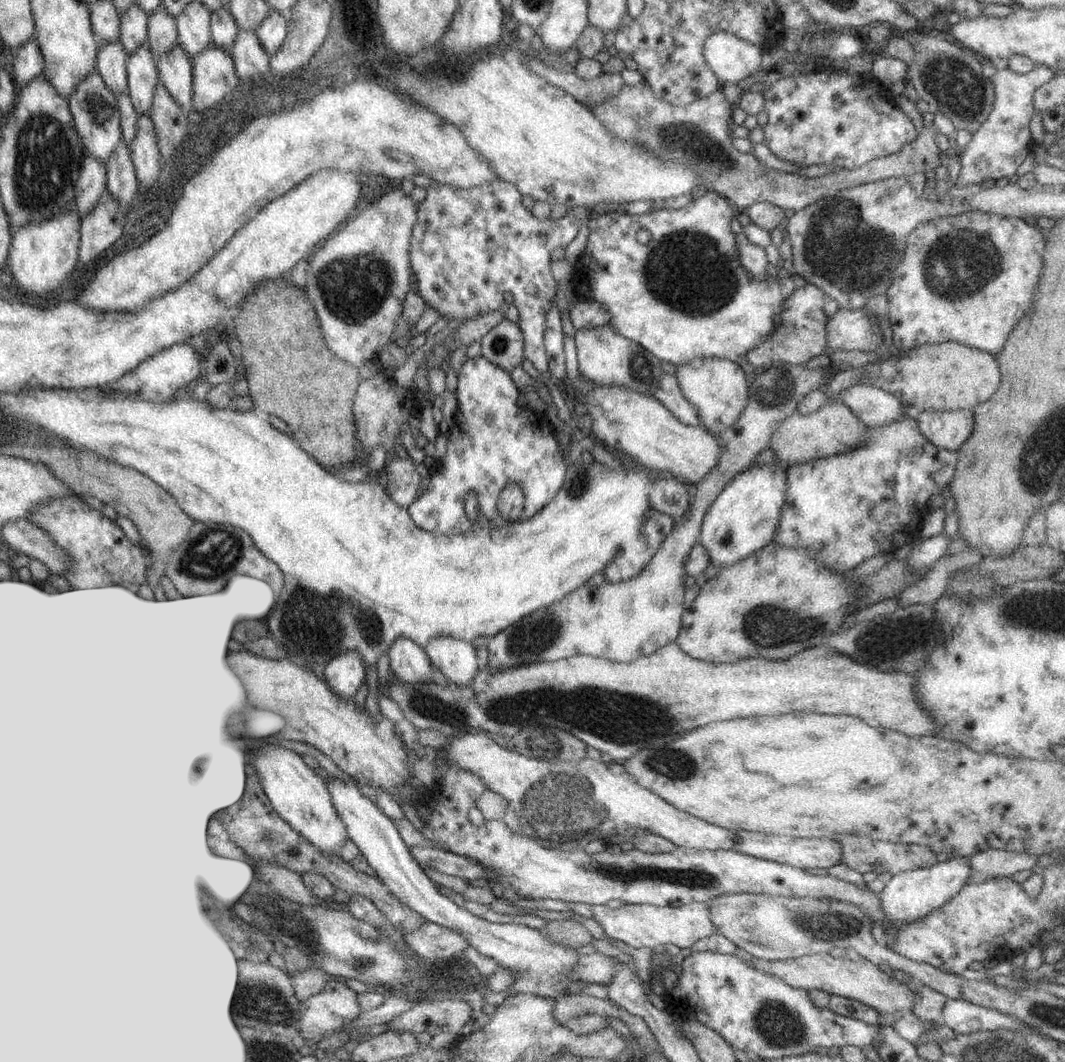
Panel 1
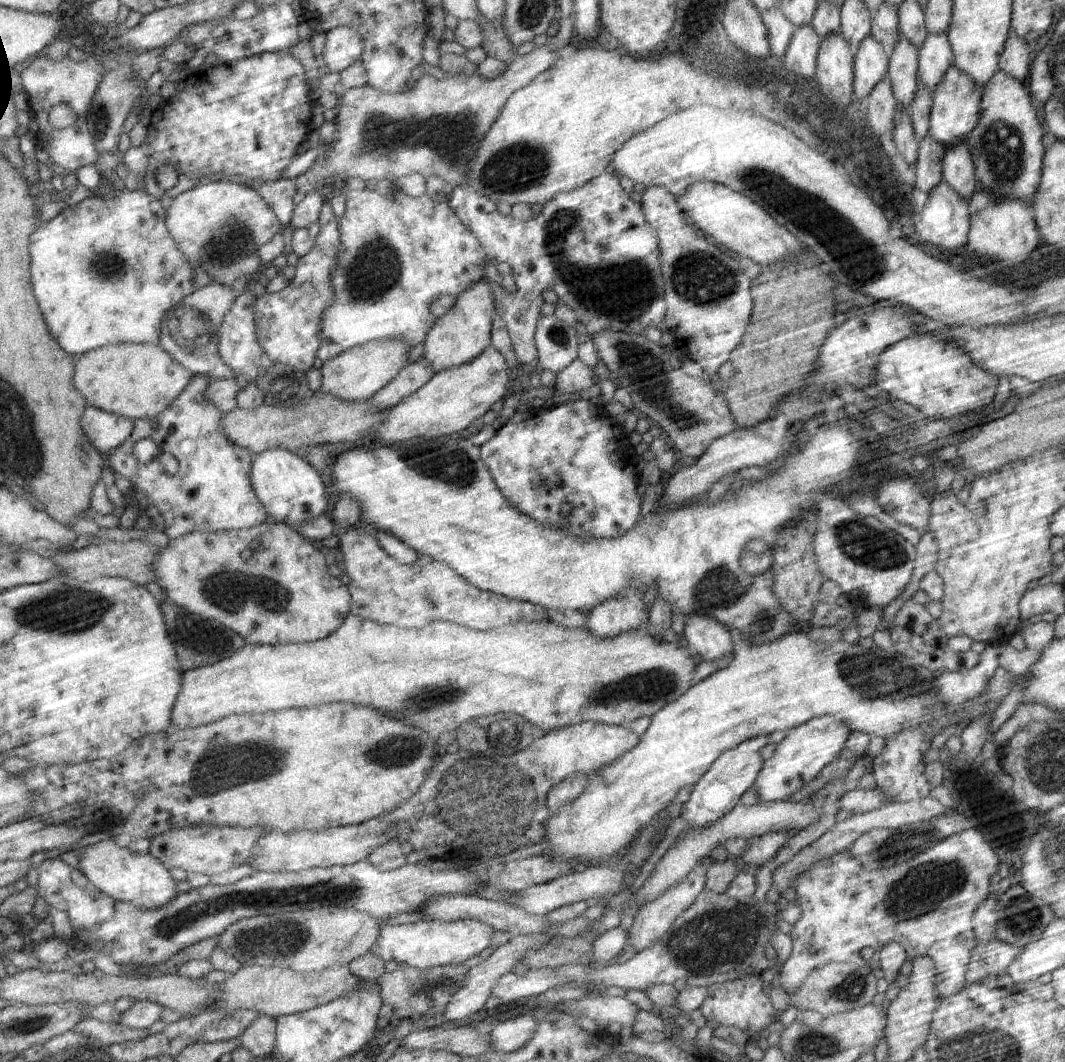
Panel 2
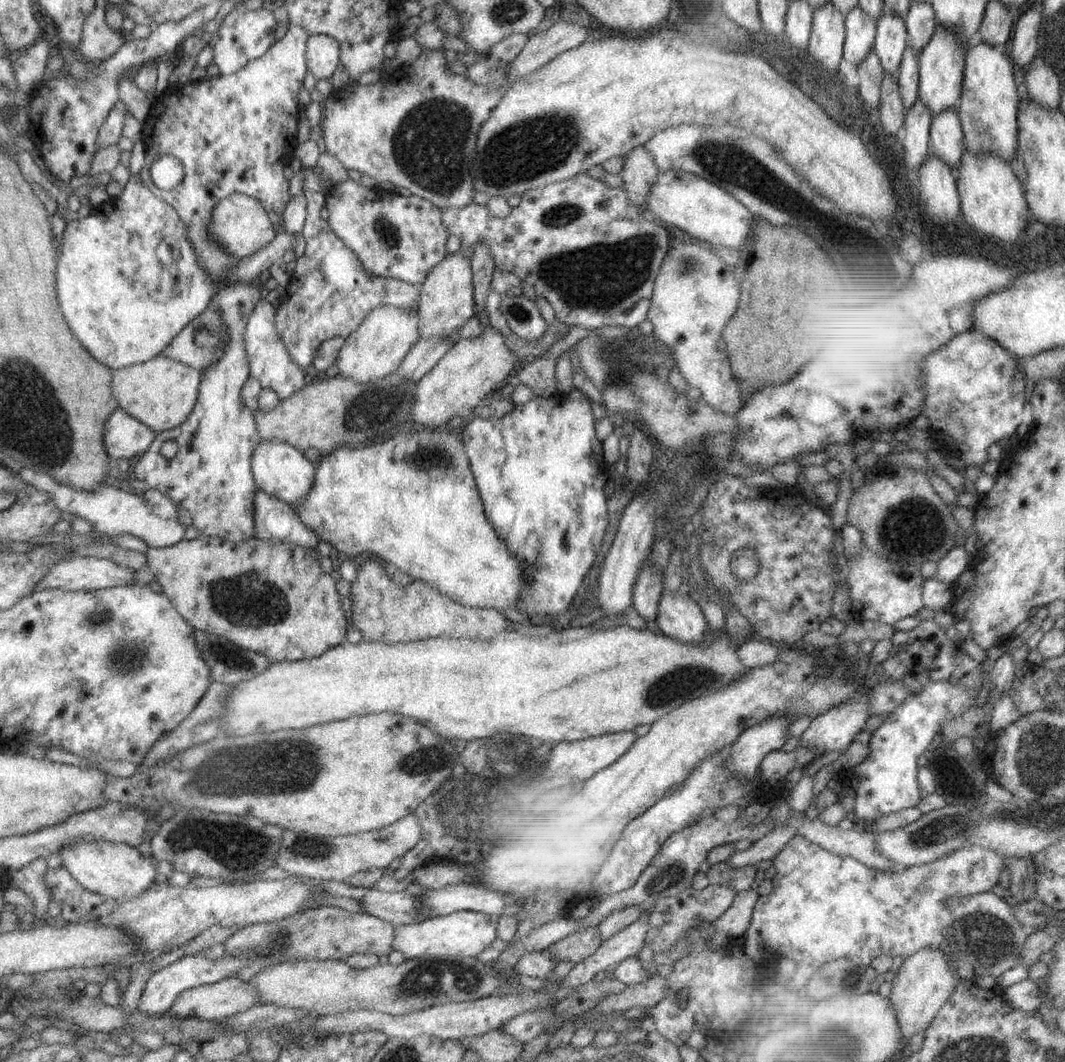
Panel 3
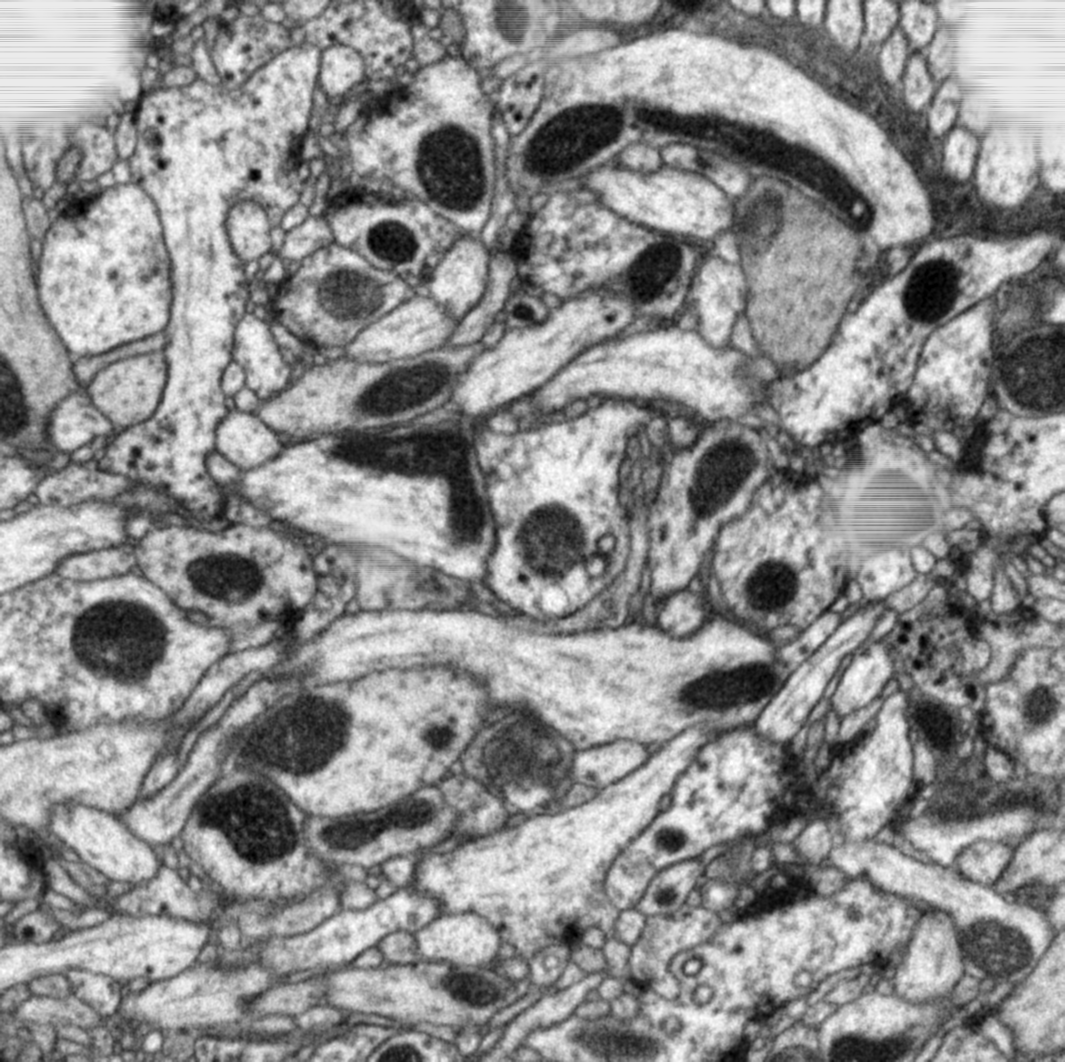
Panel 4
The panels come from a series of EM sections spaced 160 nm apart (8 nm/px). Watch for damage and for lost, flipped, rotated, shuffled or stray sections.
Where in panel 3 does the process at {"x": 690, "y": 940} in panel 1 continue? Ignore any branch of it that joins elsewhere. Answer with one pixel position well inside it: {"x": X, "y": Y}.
{"x": 464, "y": 933}

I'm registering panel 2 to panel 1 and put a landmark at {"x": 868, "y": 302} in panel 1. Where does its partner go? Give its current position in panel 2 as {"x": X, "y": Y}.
{"x": 195, "y": 304}

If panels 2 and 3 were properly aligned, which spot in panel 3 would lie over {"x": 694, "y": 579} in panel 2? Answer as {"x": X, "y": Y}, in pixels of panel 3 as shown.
{"x": 685, "y": 586}

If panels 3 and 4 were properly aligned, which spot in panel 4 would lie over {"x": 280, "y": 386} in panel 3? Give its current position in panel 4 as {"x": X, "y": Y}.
{"x": 263, "y": 385}

